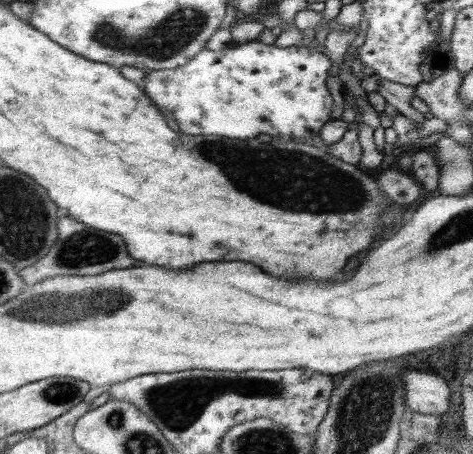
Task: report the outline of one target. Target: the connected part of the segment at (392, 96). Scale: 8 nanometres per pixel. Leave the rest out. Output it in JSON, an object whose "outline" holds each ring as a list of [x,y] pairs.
{"outline":[[[379,78],[376,85],[376,92],[385,98],[389,105],[397,108],[399,113],[404,117],[413,120],[418,126],[425,123],[426,118],[423,113],[415,111],[411,107],[411,99],[416,95],[416,87],[407,87],[400,83],[389,81],[388,79]]]}

